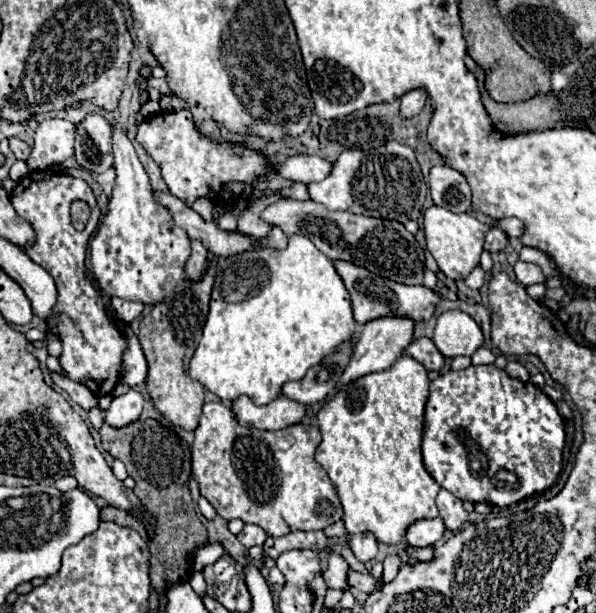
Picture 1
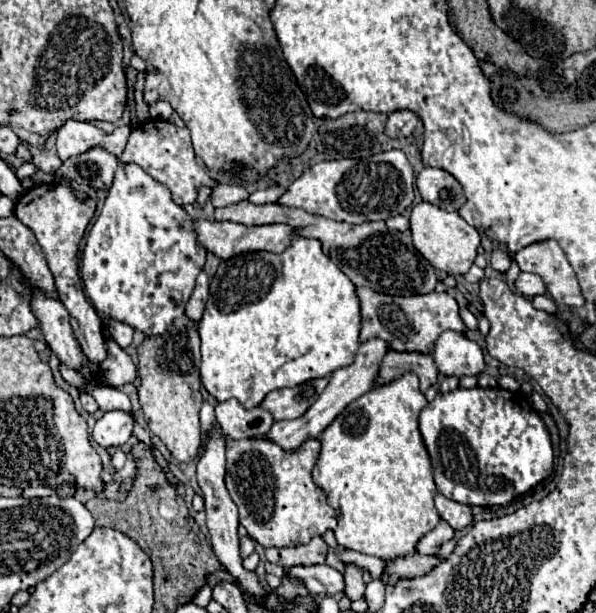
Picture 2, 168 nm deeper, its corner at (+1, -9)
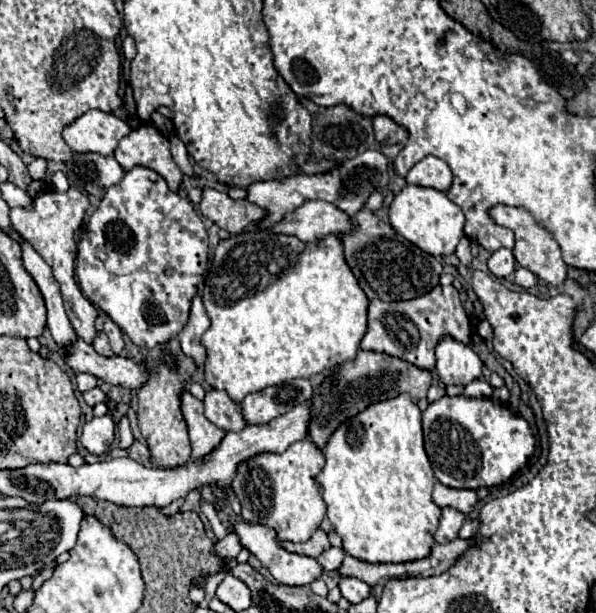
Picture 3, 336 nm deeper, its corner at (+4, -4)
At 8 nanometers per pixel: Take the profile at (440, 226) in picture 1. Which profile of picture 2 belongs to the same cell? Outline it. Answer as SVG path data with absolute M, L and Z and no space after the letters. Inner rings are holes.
M421 201L413 207L409 223L411 223L411 237L413 237L415 249L437 271L443 271L447 275L465 275L471 269L471 265L477 257L477 249L481 245L481 235L459 213L455 213L455 211L447 213L427 201Z

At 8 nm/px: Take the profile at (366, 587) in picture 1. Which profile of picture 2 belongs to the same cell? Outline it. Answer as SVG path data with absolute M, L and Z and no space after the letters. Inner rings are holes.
M309 565L309 567L291 567L289 573L305 581L305 587L311 595L325 593L325 595L339 595L343 593L343 575L329 567L329 565Z

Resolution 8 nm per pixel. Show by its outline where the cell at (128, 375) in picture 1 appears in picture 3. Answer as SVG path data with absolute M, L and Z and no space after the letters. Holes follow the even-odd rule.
M98 332L98 336L94 338L92 346L94 346L94 350L96 350L98 354L102 354L102 356L112 356L112 354L114 354L114 352L110 350L110 344L108 344L108 336L106 336L104 332Z

